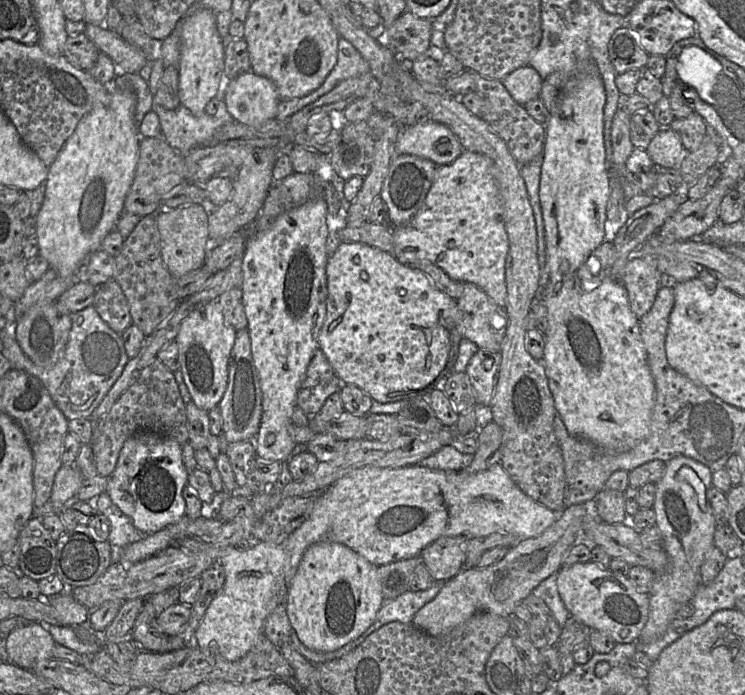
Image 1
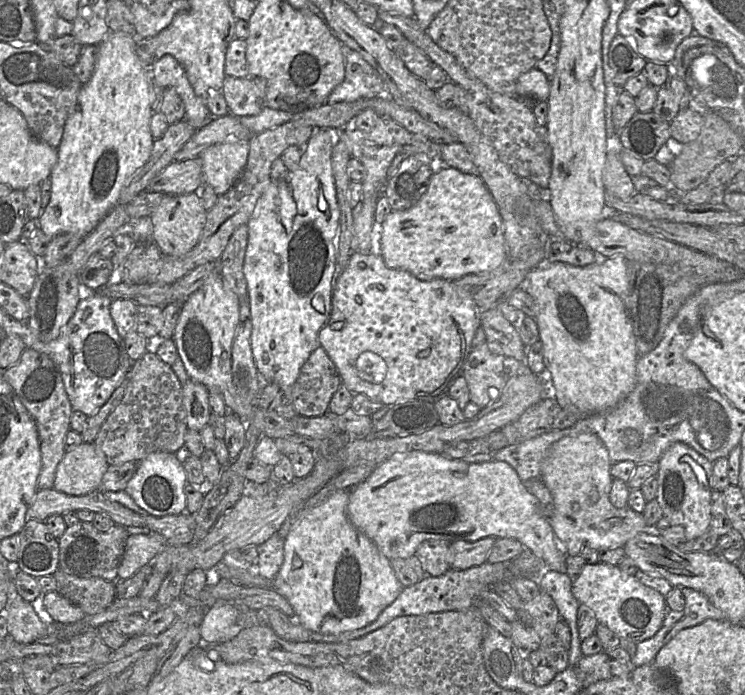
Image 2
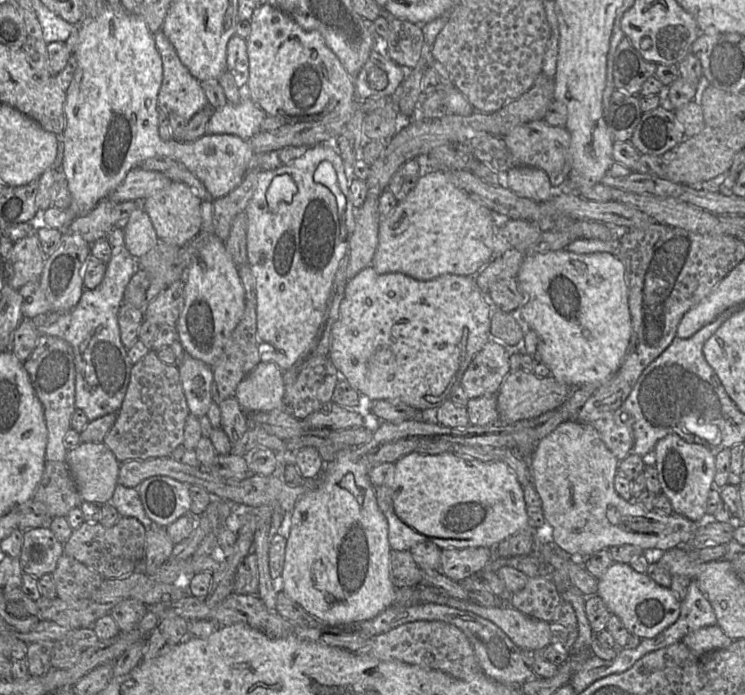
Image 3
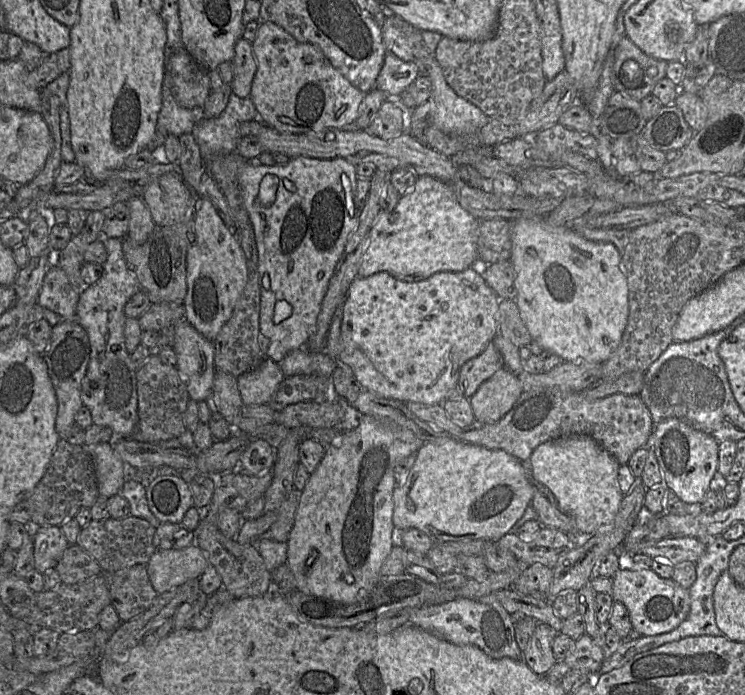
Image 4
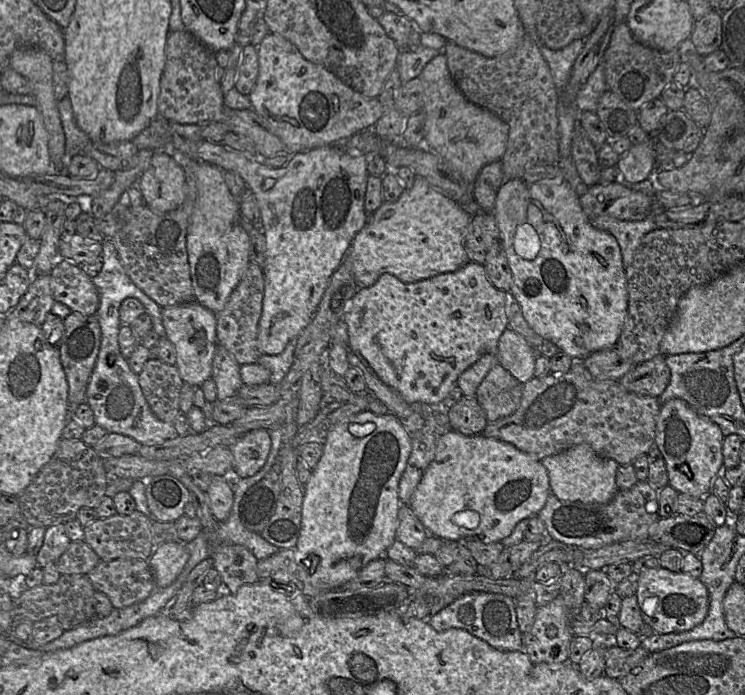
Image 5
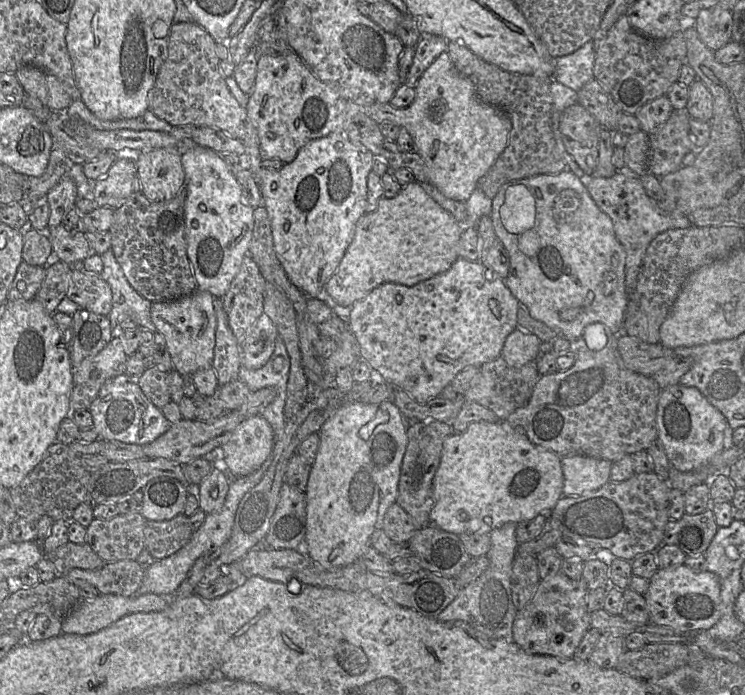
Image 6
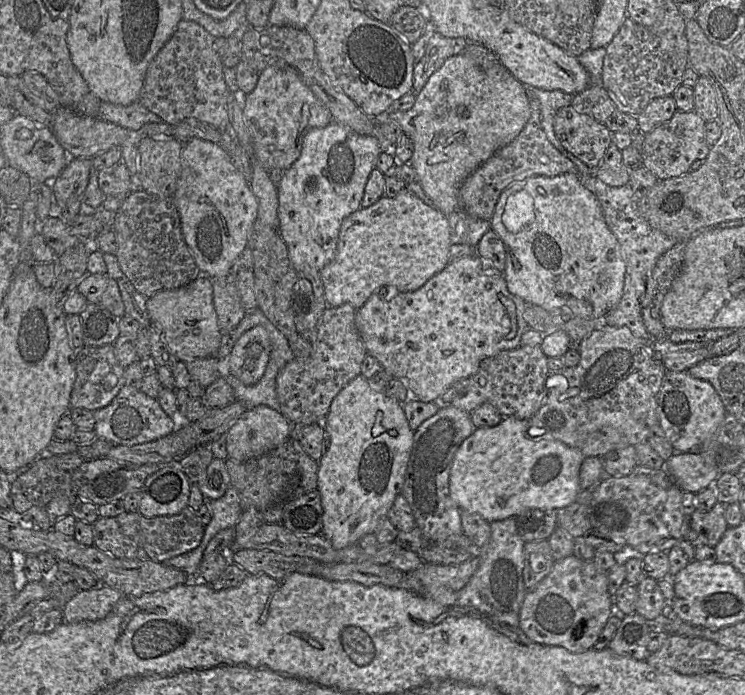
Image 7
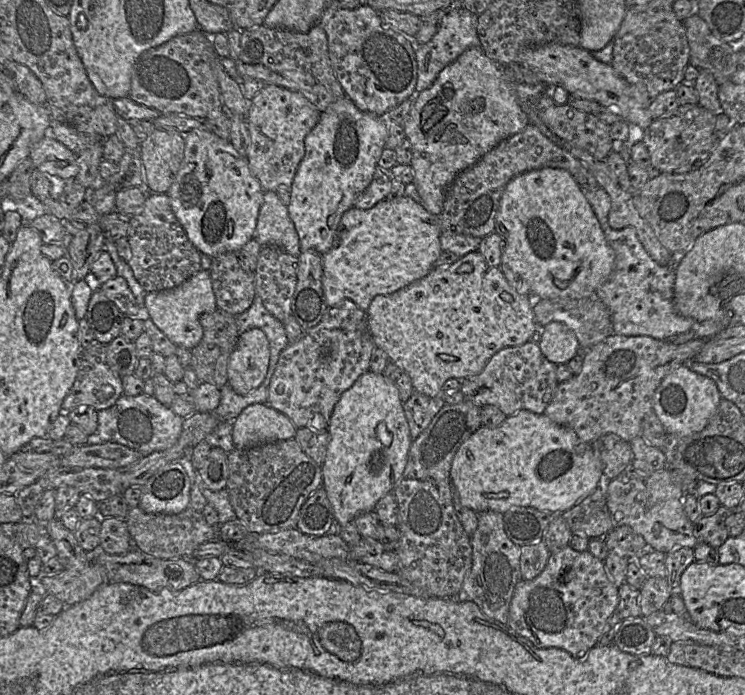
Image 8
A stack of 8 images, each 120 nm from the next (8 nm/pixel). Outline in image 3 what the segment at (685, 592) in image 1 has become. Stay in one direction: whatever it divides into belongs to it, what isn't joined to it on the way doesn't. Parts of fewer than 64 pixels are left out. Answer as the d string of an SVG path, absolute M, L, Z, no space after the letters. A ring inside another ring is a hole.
M671 433L658 441L655 456L662 493L671 501L673 514L701 521L707 514L709 493L714 487L716 455L701 444L690 443Z

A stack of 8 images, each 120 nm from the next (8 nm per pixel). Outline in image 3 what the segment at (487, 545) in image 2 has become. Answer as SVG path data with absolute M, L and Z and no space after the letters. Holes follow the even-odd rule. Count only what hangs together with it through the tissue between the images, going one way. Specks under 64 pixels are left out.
M489 547L445 548L441 550L440 570L458 582L479 572L490 558Z

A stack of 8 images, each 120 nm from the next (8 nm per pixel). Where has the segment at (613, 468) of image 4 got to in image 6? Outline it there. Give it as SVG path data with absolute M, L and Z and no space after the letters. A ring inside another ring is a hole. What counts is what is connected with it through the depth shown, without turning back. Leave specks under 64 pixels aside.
M575 454L561 458L563 495L581 495L600 488L610 480L612 461Z

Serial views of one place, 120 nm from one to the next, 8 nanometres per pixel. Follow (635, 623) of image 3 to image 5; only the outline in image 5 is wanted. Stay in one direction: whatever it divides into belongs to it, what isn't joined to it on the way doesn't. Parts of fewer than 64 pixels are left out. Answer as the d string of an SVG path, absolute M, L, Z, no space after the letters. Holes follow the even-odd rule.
M663 567L649 568L638 575L635 593L642 612L643 621L657 634L688 631L701 624L709 610L709 592L699 578Z

